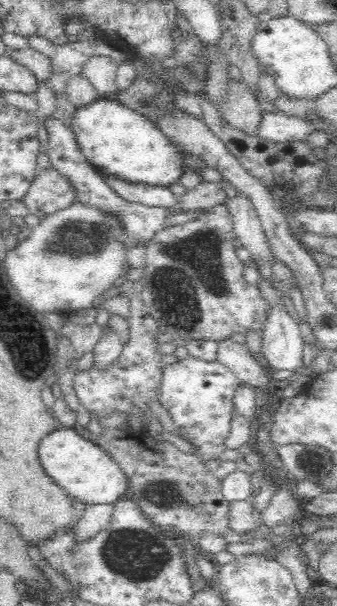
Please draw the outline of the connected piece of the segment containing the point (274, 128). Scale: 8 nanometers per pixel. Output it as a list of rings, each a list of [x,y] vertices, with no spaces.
[[[264,112],[261,124],[262,138],[274,142],[305,142],[316,130],[316,126],[306,118],[285,115],[282,112]]]

